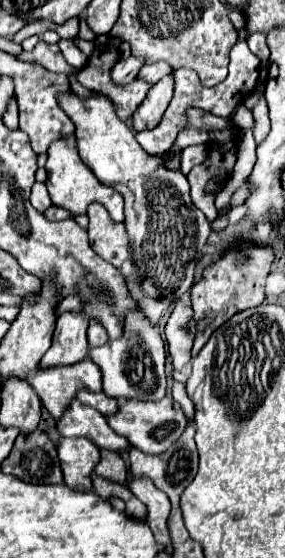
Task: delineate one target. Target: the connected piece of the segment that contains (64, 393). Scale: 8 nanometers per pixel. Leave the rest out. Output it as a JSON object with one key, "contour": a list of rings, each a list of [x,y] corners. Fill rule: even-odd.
{"contour":[[[83,359],[81,363],[69,367],[53,367],[45,371],[35,371],[27,377],[27,383],[37,391],[41,401],[53,419],[61,419],[71,407],[77,391],[89,389],[101,393],[101,369],[91,361]]]}

